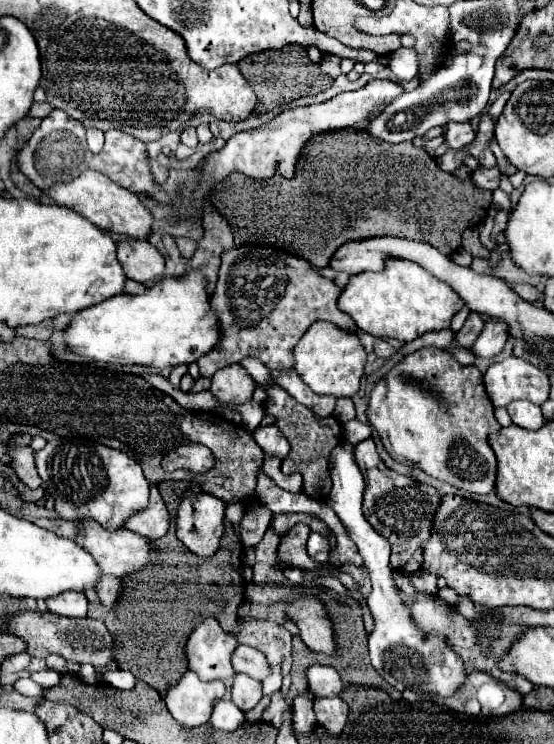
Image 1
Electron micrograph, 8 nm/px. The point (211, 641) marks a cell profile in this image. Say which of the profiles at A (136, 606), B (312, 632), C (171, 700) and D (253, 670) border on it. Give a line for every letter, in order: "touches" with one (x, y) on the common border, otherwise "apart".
A: touches (192, 631)
B: apart
C: touches (201, 678)
D: touches (231, 660)

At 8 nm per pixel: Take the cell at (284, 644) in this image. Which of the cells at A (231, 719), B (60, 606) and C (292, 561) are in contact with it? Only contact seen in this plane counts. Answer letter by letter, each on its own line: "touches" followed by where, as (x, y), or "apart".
A: apart
B: apart
C: apart

